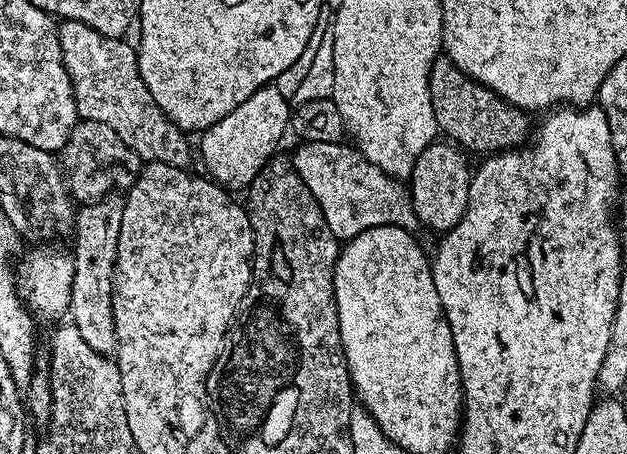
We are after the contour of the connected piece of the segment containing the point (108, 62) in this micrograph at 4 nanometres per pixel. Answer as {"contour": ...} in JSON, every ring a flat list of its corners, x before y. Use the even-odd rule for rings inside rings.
{"contour":[[66,19,57,28,63,65,73,82,73,96,81,119,103,121,123,137,123,145,131,148,145,163,166,163,188,168,189,143,186,132,180,131,155,105,155,97,143,85,137,64,137,49,124,38,101,35,85,23]]}

